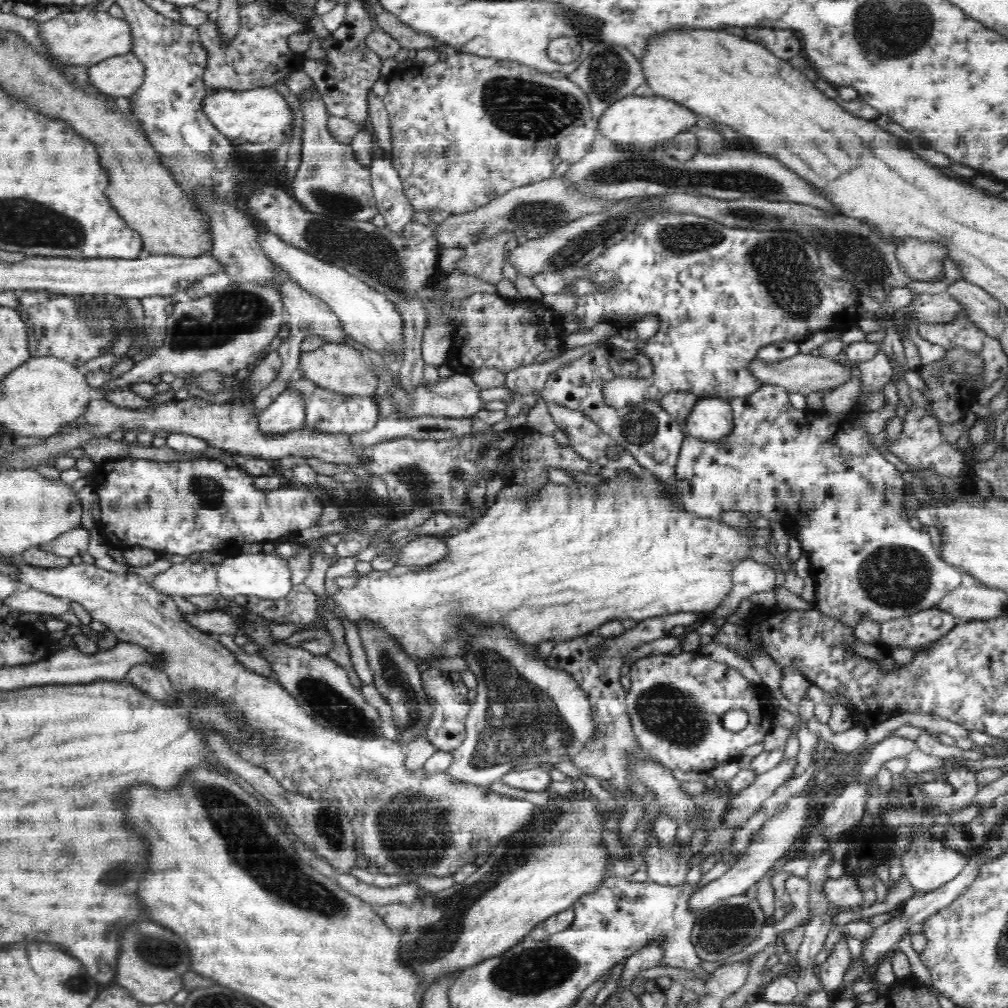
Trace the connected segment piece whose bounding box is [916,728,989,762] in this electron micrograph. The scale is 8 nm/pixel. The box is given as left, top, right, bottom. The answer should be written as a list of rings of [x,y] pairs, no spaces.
[[[920,728],[921,733],[916,739],[916,744],[918,749],[928,754],[929,756],[936,756],[937,758],[942,758],[947,762],[951,762],[953,759],[958,759],[962,761],[968,760],[984,760],[987,755],[982,754],[978,749],[970,749],[964,751],[957,746],[948,746],[941,743],[936,739],[935,736],[931,735],[925,728]]]

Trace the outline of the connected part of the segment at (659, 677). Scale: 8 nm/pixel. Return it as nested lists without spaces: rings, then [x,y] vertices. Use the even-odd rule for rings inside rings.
[[[684,651],[678,656],[666,656],[666,653],[648,655],[632,662],[629,676],[631,686],[626,693],[627,715],[631,719],[635,739],[644,751],[655,756],[657,763],[670,770],[702,773],[709,772],[718,764],[738,761],[746,748],[763,741],[774,727],[774,710],[764,689],[750,683],[734,667],[714,661],[706,655],[690,658],[690,652]],[[736,709],[745,710],[749,716],[747,726],[738,733],[722,725],[723,714]]]

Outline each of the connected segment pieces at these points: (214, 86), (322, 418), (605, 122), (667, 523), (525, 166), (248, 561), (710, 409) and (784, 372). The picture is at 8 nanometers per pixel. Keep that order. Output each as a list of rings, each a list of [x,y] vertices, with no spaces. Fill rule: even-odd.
[[[257,2],[242,5],[242,18],[240,30],[236,32],[236,38],[232,39],[221,38],[213,17],[197,28],[200,44],[204,47],[204,52],[208,53],[203,79],[209,91],[274,88],[276,82],[286,80],[294,70],[301,69],[306,60],[304,56],[294,54],[288,48],[288,40],[284,40],[296,32],[304,32],[304,24],[296,22],[294,18],[288,18],[282,12],[272,12]]]
[[[298,376],[286,384],[286,389],[296,389],[306,406],[306,420],[304,425],[310,429],[318,429],[326,433],[356,434],[374,428],[380,418],[376,397],[354,397],[352,395],[338,394],[337,392],[319,387],[316,383]]]
[[[628,95],[613,102],[604,110],[595,125],[600,136],[608,138],[622,151],[642,152],[645,156],[658,151],[661,141],[674,138],[684,132],[684,128],[694,129],[698,114],[676,101],[656,95],[655,98],[644,95]]]
[[[630,472],[606,473],[604,482],[598,485],[586,486],[582,483],[573,483],[567,486],[548,482],[540,489],[528,488],[526,485],[506,485],[499,490],[495,503],[481,517],[476,518],[470,527],[444,536],[444,544],[446,544],[449,554],[444,556],[440,562],[434,562],[432,570],[418,572],[418,574],[410,572],[410,574],[402,574],[402,576],[386,576],[386,572],[374,570],[370,576],[360,578],[358,584],[352,590],[348,590],[346,594],[342,590],[338,590],[334,600],[328,600],[326,606],[328,606],[328,610],[334,610],[340,618],[346,616],[352,622],[362,620],[362,618],[374,620],[368,624],[380,622],[392,634],[394,640],[404,644],[410,658],[418,660],[418,664],[420,664],[422,658],[428,658],[428,656],[444,658],[444,656],[460,656],[464,652],[464,640],[456,634],[456,626],[454,626],[454,620],[458,616],[460,618],[476,616],[482,622],[506,624],[524,644],[538,644],[543,640],[560,642],[587,635],[594,628],[599,628],[600,625],[614,619],[658,621],[665,614],[676,612],[712,612],[732,590],[732,568],[736,566],[736,562],[752,558],[751,551],[754,546],[767,549],[772,537],[771,529],[757,528],[755,531],[742,531],[719,519],[701,518],[689,513],[680,506],[676,498],[670,497],[670,493],[666,492],[666,487],[662,487],[656,478],[650,482],[650,480],[643,480]]]
[[[457,52],[443,62],[438,61],[436,64],[418,66],[416,70],[398,69],[388,85],[389,90],[383,96],[383,101],[389,114],[391,128],[391,163],[398,171],[404,194],[415,211],[428,212],[434,208],[440,208],[444,211],[444,215],[466,214],[470,210],[476,210],[476,208],[492,202],[494,198],[504,196],[508,190],[549,179],[555,170],[552,159],[556,156],[558,142],[572,134],[577,126],[591,124],[592,109],[587,93],[572,83],[571,79],[567,76],[553,78],[550,73],[536,70],[516,61],[500,60],[494,57],[482,58],[476,54]]]
[[[258,552],[257,554],[238,554],[227,557],[218,566],[217,593],[226,598],[233,597],[262,597],[265,599],[279,599],[286,596],[293,587],[290,582],[290,568],[288,561],[273,552]]]
[[[703,397],[690,410],[685,428],[687,434],[702,441],[720,441],[733,431],[733,421],[732,408],[725,400]]]
[[[796,353],[793,357],[779,360],[775,363],[764,363],[760,359],[752,359],[747,369],[759,379],[761,384],[775,384],[784,387],[789,393],[799,392],[808,395],[811,392],[822,392],[822,388],[834,388],[850,378],[846,365],[836,364],[836,360],[828,357],[816,357],[809,354]]]

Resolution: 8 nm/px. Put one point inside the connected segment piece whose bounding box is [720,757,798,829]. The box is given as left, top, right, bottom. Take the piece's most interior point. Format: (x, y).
(740, 808)

